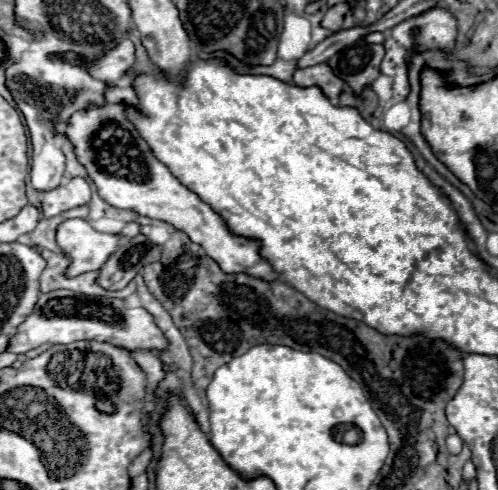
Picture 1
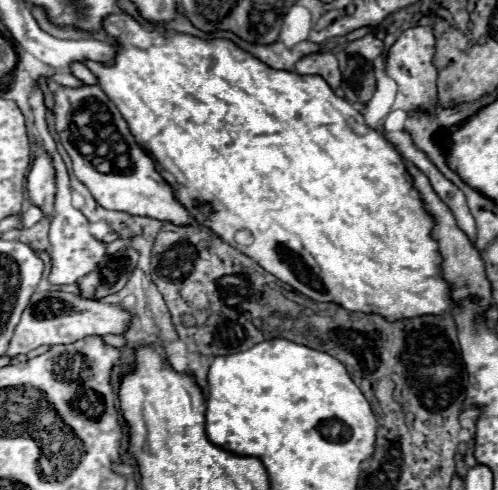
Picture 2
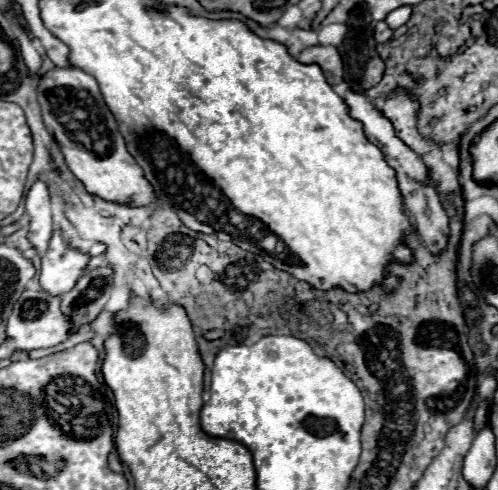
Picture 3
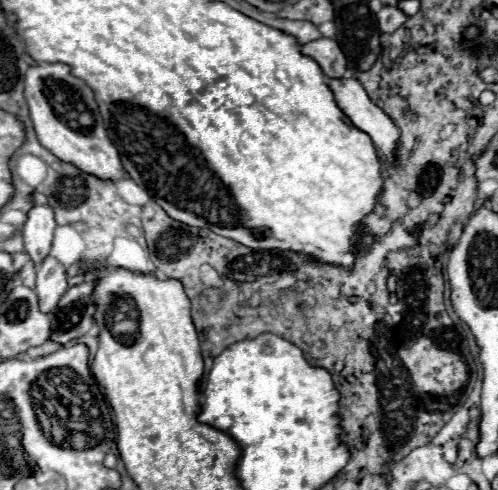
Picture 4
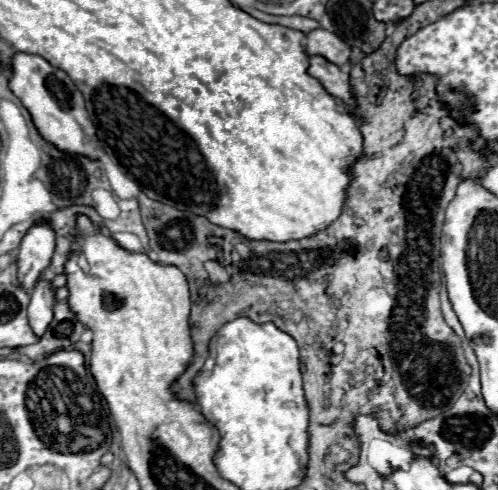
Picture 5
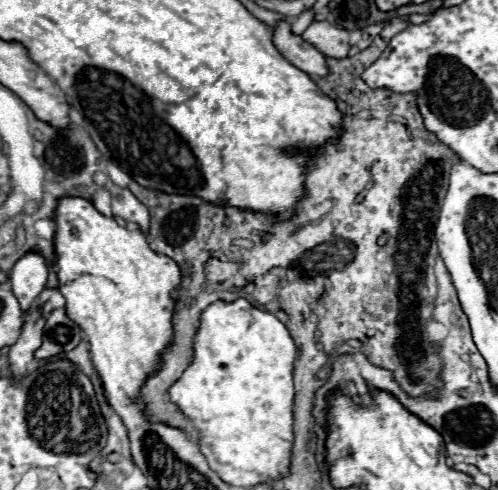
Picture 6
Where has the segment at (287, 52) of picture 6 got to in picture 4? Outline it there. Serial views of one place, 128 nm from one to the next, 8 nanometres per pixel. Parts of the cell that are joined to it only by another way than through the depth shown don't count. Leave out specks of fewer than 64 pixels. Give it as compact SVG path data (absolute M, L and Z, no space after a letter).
M330 78L328 86L342 112L352 120L352 124L368 132L380 152L392 152L392 148L396 148L396 136L400 136L396 124L392 124L392 120L388 120L388 116L368 100L368 94L358 80Z

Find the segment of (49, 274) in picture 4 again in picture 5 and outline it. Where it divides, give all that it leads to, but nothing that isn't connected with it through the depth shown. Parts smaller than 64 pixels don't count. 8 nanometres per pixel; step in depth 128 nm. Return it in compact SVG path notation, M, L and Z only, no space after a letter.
M42 278L40 284L36 284L36 288L32 290L28 306L28 322L38 338L46 332L48 324L52 322L52 306L54 306L54 292L50 290L50 284Z

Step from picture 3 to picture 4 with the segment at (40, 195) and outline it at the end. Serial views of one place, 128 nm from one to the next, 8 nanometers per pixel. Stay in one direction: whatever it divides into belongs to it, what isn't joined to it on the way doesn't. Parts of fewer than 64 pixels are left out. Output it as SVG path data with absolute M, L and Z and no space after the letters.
M46 204L32 206L28 212L28 220L22 228L22 238L24 238L24 252L30 256L36 268L50 254L54 230L56 220L52 208L48 208Z

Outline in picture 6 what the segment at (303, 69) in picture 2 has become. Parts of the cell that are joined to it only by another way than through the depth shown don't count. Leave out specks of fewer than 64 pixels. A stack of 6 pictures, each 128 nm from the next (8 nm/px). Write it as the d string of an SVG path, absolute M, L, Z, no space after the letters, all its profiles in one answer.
M314 20L302 36L304 36L306 42L316 46L324 56L330 56L330 58L348 56L348 50L350 50L348 36L350 36L350 32L336 26L336 24L330 24L326 20L322 20L322 22Z

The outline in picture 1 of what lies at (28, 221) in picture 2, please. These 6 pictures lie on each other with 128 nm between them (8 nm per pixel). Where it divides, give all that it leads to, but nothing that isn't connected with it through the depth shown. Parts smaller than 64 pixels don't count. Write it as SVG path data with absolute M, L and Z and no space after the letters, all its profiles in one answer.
M74 178L66 186L56 188L52 192L46 192L42 202L40 202L40 210L42 210L44 218L50 218L50 216L56 216L56 214L66 212L70 208L82 206L88 200L90 200L88 182L84 178Z

